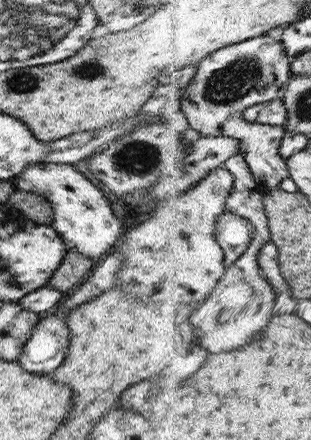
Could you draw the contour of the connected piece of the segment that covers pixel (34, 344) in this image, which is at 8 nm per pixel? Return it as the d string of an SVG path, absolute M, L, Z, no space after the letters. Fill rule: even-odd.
M56 315L36 323L17 361L30 373L54 373L69 353L70 330Z

